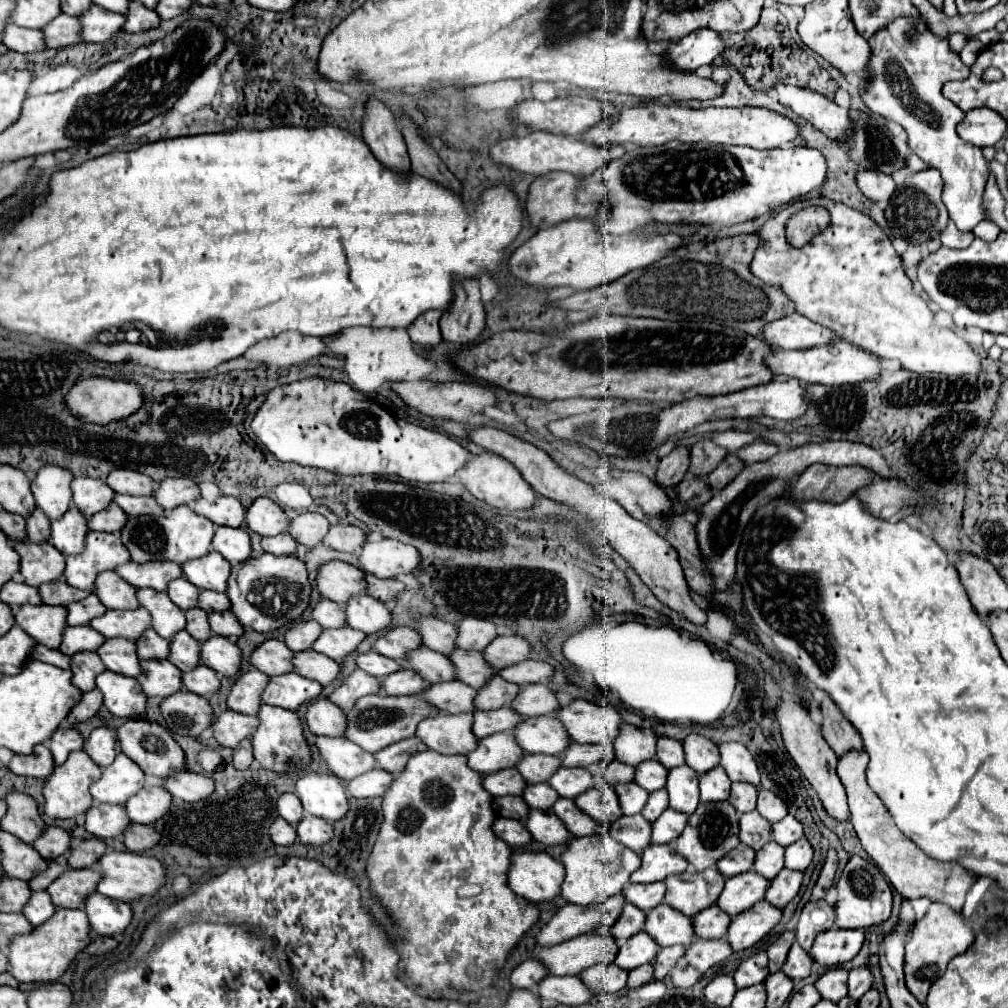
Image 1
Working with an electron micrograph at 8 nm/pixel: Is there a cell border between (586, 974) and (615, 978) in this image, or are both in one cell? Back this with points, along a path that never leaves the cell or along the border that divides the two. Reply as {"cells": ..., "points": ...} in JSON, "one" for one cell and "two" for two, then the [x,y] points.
{"cells":"one","points":[[611,977]]}

